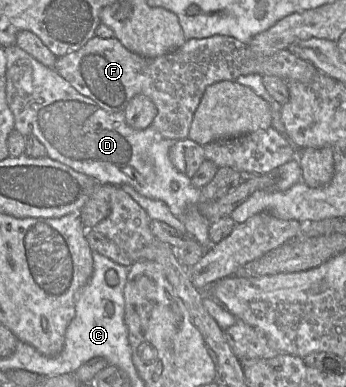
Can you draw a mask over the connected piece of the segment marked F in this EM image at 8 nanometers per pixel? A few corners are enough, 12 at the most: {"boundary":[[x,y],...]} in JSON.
{"boundary":[[225,35],[156,58],[93,36],[54,69],[108,112],[138,94],[152,126],[189,138],[205,89],[243,75],[310,82],[288,51]]}

